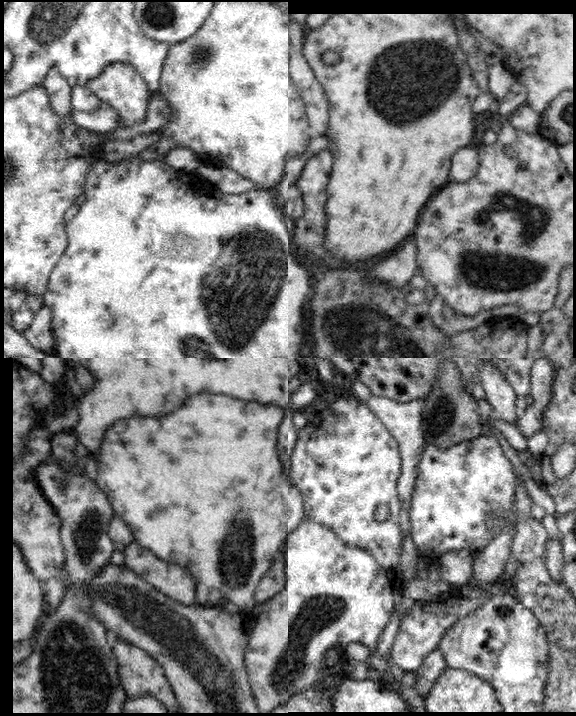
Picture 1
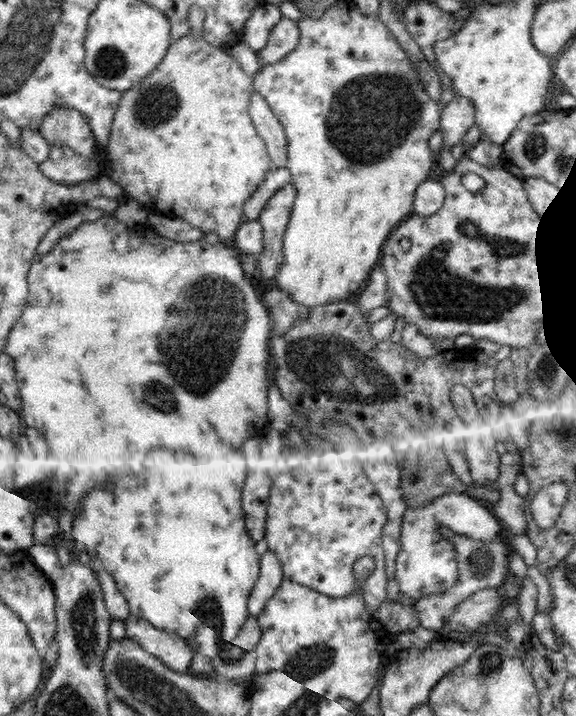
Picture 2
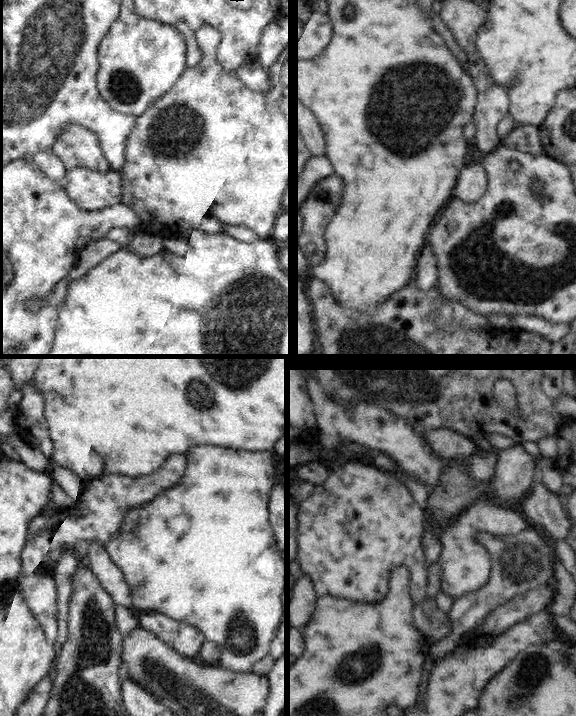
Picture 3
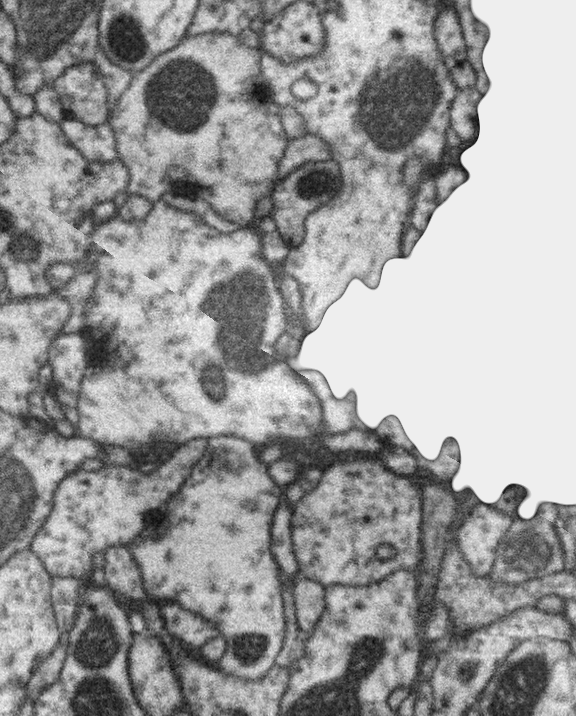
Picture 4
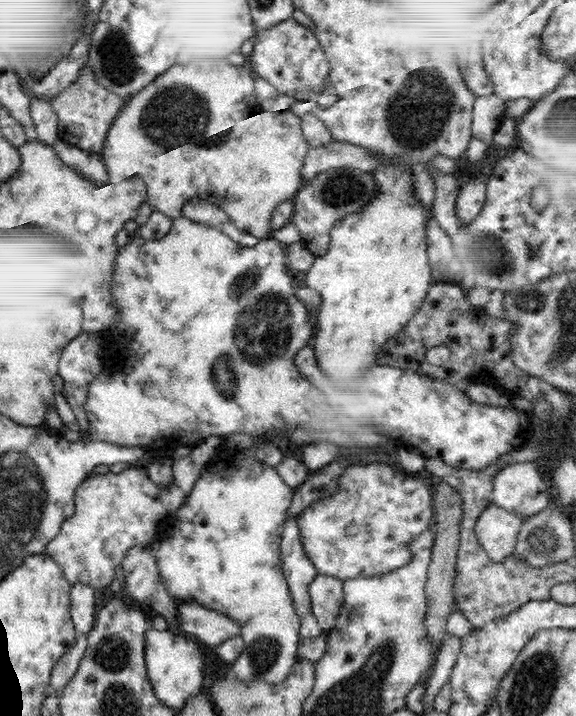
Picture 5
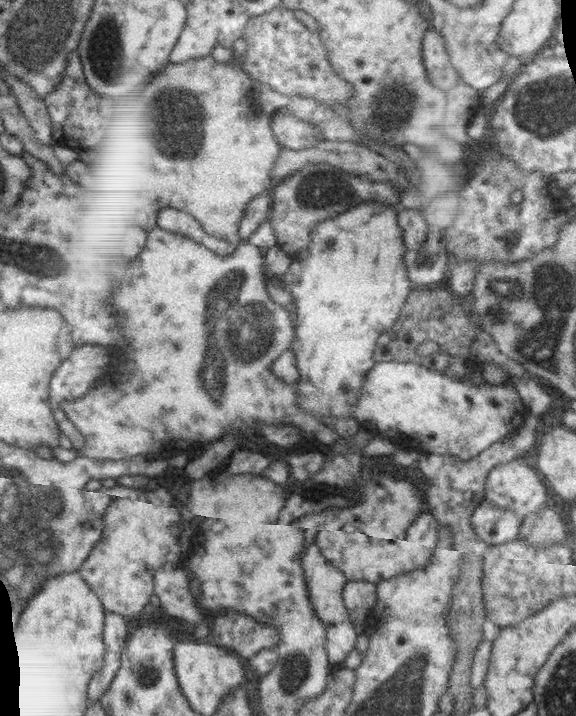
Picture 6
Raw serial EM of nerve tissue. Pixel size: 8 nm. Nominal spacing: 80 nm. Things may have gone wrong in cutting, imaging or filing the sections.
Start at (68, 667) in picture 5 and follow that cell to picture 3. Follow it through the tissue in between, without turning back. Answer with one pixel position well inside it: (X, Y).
(31, 710)

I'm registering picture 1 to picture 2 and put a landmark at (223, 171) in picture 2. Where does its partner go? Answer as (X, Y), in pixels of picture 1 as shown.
(266, 123)

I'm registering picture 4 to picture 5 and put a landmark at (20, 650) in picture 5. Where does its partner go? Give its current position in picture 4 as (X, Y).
(1, 645)

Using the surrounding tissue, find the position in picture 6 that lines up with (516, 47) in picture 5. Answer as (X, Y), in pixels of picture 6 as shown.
(484, 37)

